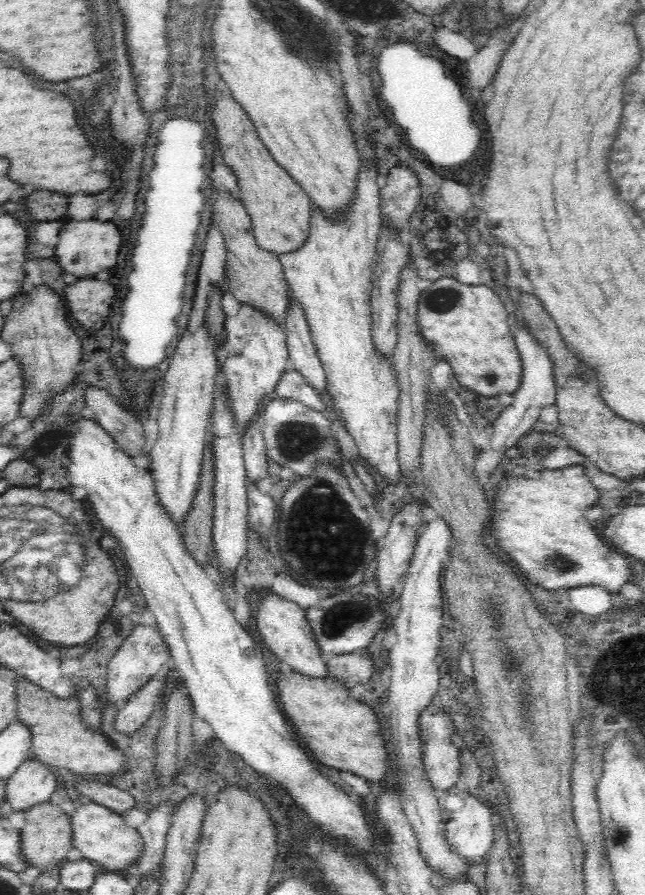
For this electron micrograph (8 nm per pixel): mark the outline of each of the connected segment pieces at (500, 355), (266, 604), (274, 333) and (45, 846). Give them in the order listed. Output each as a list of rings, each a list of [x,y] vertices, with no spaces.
[[[454,277],[434,280],[418,294],[416,323],[437,360],[446,361],[458,382],[479,396],[512,395],[520,384],[522,362],[511,338],[508,312],[488,286],[460,284]]]
[[[271,589],[262,590],[256,594],[256,606],[258,612],[254,616],[256,632],[266,644],[266,648],[276,656],[278,660],[286,662],[293,672],[305,674],[306,676],[326,677],[326,661],[322,658],[318,645],[314,641],[314,635],[306,620],[307,612],[302,610],[295,602],[276,594]]]
[[[240,302],[233,316],[226,316],[226,342],[222,353],[222,374],[230,395],[230,407],[234,411],[237,429],[242,434],[243,459],[247,480],[267,485],[268,455],[262,432],[262,412],[274,399],[275,386],[282,374],[293,371],[285,342],[283,325],[256,306]]]
[[[45,802],[23,812],[25,817],[24,827],[20,832],[21,852],[26,859],[26,866],[46,873],[60,868],[67,861],[66,853],[72,847],[72,828],[68,814],[64,814],[52,803]]]

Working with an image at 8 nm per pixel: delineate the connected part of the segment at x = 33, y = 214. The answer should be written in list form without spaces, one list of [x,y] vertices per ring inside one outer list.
[[[32,192],[26,198],[28,216],[38,222],[52,222],[64,218],[66,206],[66,198],[52,192]]]

